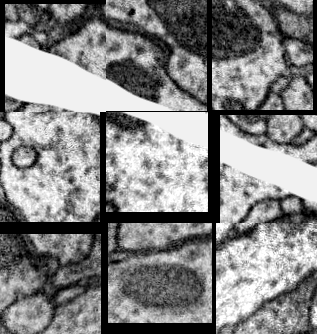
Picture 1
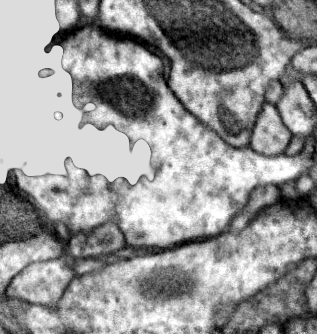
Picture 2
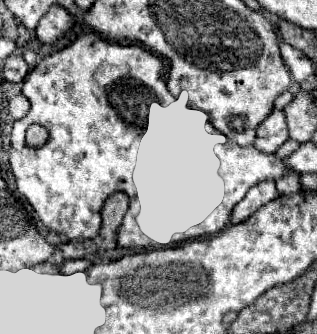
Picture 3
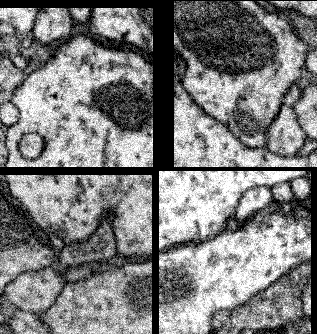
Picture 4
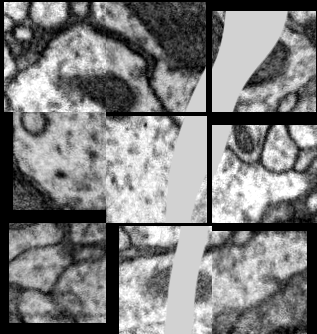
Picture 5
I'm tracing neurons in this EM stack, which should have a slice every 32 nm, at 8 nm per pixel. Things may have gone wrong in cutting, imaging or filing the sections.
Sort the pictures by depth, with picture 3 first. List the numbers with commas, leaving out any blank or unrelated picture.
3, 1, 4, 2, 5

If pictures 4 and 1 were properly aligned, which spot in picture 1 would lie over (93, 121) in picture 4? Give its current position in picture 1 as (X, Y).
(87, 132)

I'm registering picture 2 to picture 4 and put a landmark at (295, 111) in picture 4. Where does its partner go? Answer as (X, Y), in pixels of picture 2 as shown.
(280, 110)

